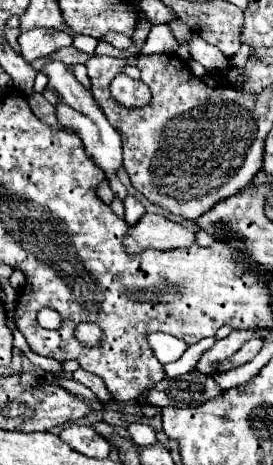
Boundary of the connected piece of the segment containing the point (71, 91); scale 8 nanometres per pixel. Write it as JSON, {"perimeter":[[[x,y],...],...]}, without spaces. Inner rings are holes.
{"perimeter":[[[48,58],[46,64],[44,64],[44,68],[42,68],[42,72],[48,76],[48,88],[60,96],[60,100],[56,104],[60,122],[64,126],[70,126],[72,130],[76,130],[76,134],[84,142],[84,148],[86,148],[88,156],[92,156],[92,160],[96,162],[96,166],[100,166],[106,174],[114,174],[122,166],[120,134],[108,124],[106,116],[102,114],[100,106],[94,102],[92,94],[88,90],[84,90],[82,84],[74,78],[74,72],[72,72],[70,64],[64,64],[60,60]]]}

